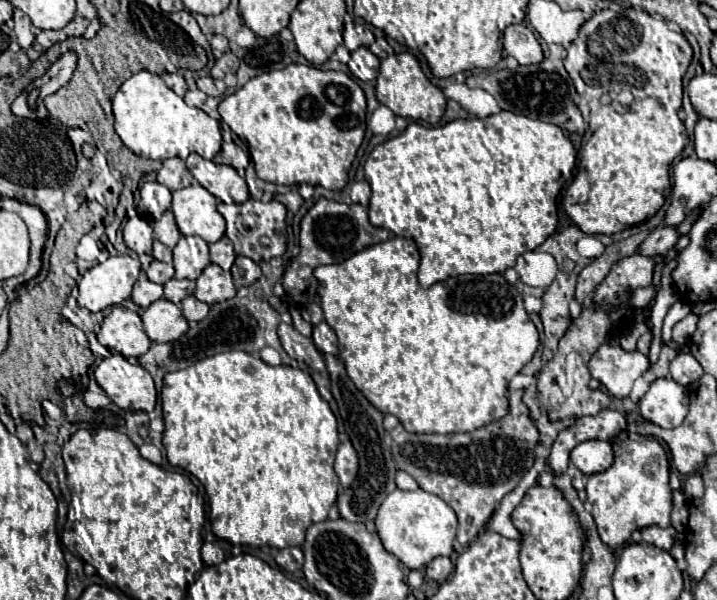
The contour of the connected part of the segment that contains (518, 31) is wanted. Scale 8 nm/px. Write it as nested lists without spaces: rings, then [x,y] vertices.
[[[509,25],[503,33],[503,49],[515,57],[519,65],[535,65],[543,59],[541,45],[527,25]]]

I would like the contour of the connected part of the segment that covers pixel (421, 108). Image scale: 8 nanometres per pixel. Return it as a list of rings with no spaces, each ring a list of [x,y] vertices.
[[[399,53],[399,55],[389,55],[387,59],[381,61],[381,69],[379,69],[379,77],[377,77],[377,99],[379,103],[387,105],[395,115],[407,117],[407,119],[415,119],[415,121],[425,121],[425,123],[439,123],[443,113],[445,113],[445,105],[447,99],[443,95],[443,91],[439,87],[435,87],[423,73],[419,61],[415,55],[411,53]]]

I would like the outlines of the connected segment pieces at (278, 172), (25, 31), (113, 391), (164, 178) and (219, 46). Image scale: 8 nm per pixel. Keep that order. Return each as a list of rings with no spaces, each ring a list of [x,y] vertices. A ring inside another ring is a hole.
[[[297,63],[249,79],[241,89],[219,103],[221,119],[239,139],[247,141],[259,179],[277,185],[309,183],[331,191],[341,191],[347,185],[347,171],[365,135],[365,109],[365,93],[347,73],[321,71],[317,67]]]
[[[15,9],[15,11],[13,11],[13,21],[15,21],[15,33],[17,33],[19,45],[21,45],[23,49],[31,47],[31,43],[33,43],[33,39],[35,39],[35,31],[33,31],[31,19],[29,19],[23,11]]]
[[[109,351],[109,359],[103,359],[95,369],[99,387],[117,407],[151,413],[157,401],[157,391],[149,371],[141,365],[130,363],[116,351]]]
[[[173,157],[173,159],[165,159],[165,161],[160,162],[162,167],[161,171],[157,173],[157,181],[161,185],[175,191],[175,189],[181,189],[181,187],[187,187],[193,183],[193,175],[185,167],[185,161]]]
[[[213,35],[211,41],[209,41],[209,45],[211,45],[211,51],[213,51],[215,59],[219,59],[229,49],[229,43],[227,43],[227,39],[223,35]]]

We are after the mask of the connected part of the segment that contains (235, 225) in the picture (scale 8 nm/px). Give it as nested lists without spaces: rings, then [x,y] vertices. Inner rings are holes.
[[[249,199],[241,205],[233,203],[233,205],[225,205],[225,203],[219,203],[217,211],[225,217],[227,221],[227,237],[231,239],[231,243],[235,245],[235,251],[237,255],[245,255],[253,261],[269,261],[271,257],[279,257],[285,253],[287,249],[287,237],[285,237],[285,223],[283,223],[283,217],[287,215],[287,209],[283,203],[279,201],[269,201],[269,203],[263,203],[263,201],[255,201],[255,199]],[[261,237],[267,237],[271,241],[269,247],[263,247],[259,243]]]

